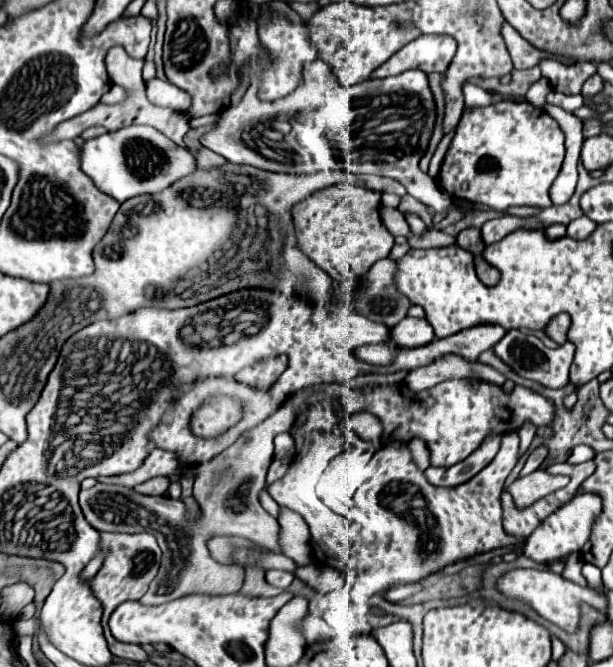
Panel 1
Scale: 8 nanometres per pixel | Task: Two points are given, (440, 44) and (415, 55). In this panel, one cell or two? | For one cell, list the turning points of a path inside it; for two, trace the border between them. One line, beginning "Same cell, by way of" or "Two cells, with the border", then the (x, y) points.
Same cell, by way of (427, 53)

